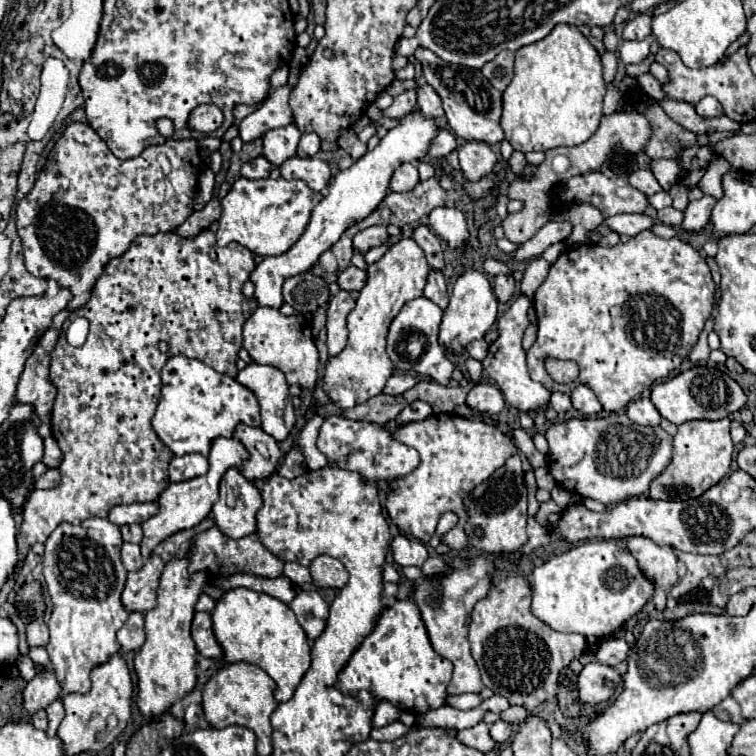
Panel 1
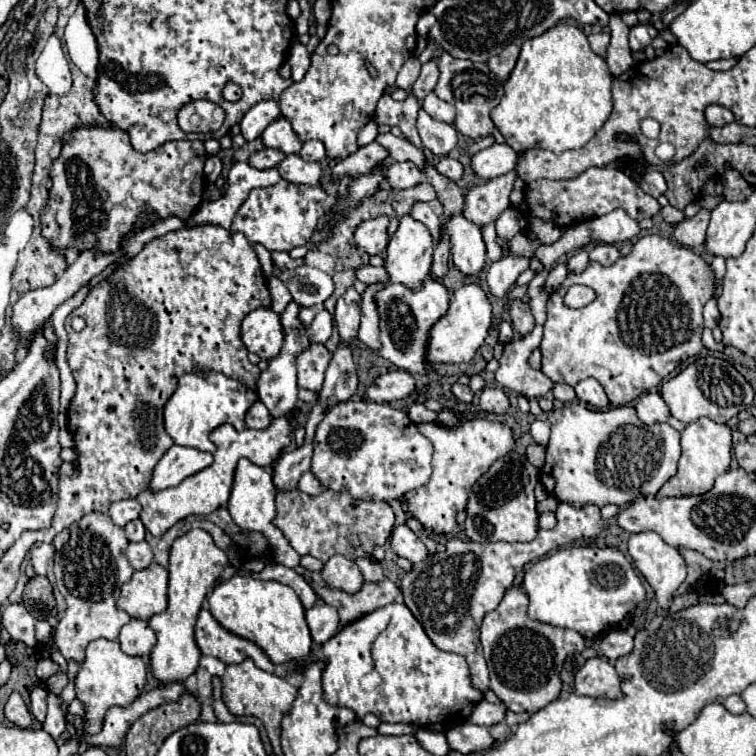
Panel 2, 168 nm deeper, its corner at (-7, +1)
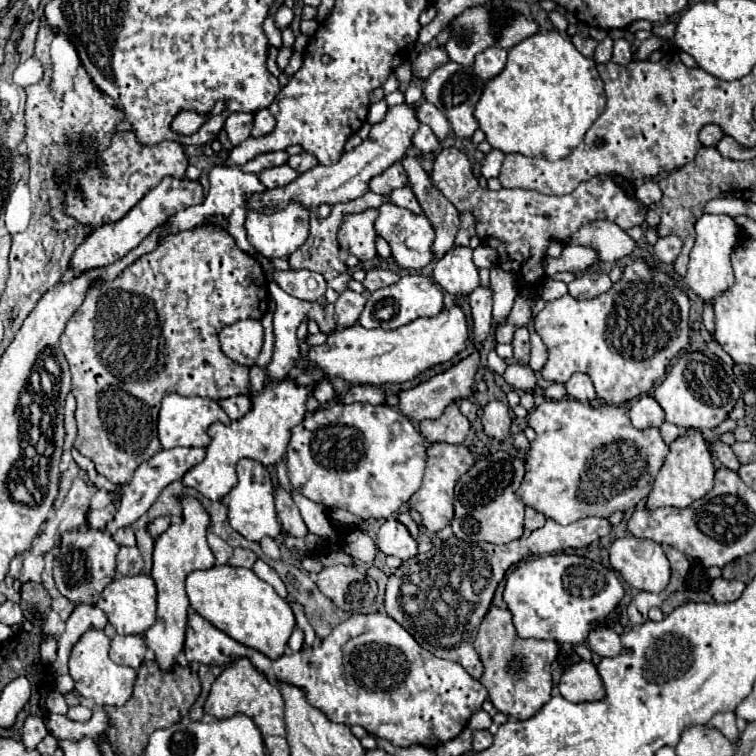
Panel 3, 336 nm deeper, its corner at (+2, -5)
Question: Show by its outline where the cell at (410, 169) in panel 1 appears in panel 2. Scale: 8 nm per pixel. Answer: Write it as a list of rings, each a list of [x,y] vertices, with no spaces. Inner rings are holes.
[[[392,162],[386,170],[386,182],[394,190],[412,188],[412,186],[420,184],[420,180],[422,180],[422,172],[412,162]]]

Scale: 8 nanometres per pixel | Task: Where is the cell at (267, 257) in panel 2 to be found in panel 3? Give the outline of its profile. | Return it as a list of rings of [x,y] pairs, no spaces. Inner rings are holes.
[[[213,166],[211,172],[209,172],[209,184],[211,186],[209,186],[209,192],[207,192],[205,200],[201,204],[197,204],[197,206],[191,206],[191,208],[185,208],[185,210],[173,214],[165,222],[165,226],[163,226],[161,234],[159,234],[159,240],[165,238],[167,234],[177,234],[177,232],[183,232],[183,230],[205,226],[205,224],[209,224],[211,218],[223,216],[225,222],[227,222],[225,230],[227,230],[227,234],[231,234],[235,238],[237,248],[241,248],[241,250],[245,250],[245,254],[253,256],[255,250],[247,242],[247,234],[245,234],[243,222],[245,222],[245,216],[247,216],[247,202],[249,202],[249,198],[253,194],[257,194],[257,192],[265,192],[267,190],[265,184],[259,180],[257,174],[245,174],[239,166]]]

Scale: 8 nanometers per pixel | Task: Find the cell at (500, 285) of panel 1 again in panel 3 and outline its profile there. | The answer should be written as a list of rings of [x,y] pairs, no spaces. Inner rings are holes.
[[[519,326],[515,330],[515,336],[513,336],[513,352],[515,352],[515,358],[521,360],[521,362],[527,362],[529,360],[529,332],[525,326]]]

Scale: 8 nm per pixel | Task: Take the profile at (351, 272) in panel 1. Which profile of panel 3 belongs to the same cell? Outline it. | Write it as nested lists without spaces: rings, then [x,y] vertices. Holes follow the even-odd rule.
[[[373,268],[373,270],[367,272],[367,276],[365,276],[365,280],[363,280],[363,286],[365,286],[369,292],[373,292],[373,290],[379,290],[379,288],[383,288],[383,286],[389,286],[389,284],[393,284],[393,282],[397,282],[397,280],[399,280],[399,276],[397,276],[395,272],[391,272],[391,270]]]

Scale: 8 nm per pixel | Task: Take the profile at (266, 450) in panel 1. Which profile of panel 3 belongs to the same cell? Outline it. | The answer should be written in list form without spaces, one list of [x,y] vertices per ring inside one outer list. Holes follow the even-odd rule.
[[[233,396],[233,398],[225,398],[221,406],[231,420],[237,420],[237,418],[243,418],[251,410],[253,404],[249,396]]]

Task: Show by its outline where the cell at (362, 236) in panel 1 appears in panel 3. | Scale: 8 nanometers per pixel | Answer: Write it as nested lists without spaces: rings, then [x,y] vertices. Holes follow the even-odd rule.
[[[365,210],[361,214],[349,214],[343,220],[343,226],[339,230],[339,244],[345,252],[357,256],[361,262],[363,260],[373,260],[377,256],[375,250],[375,218],[377,210]]]

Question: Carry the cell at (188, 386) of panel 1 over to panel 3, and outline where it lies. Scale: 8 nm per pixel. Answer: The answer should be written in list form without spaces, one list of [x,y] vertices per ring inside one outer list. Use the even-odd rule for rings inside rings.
[[[167,394],[161,402],[161,410],[159,410],[159,424],[157,424],[157,432],[159,432],[159,442],[163,448],[175,448],[175,446],[193,446],[193,448],[205,448],[209,446],[211,438],[207,436],[207,428],[215,422],[223,422],[229,424],[229,416],[221,410],[219,400],[207,400],[207,398],[187,398],[187,396],[179,396],[179,394]]]

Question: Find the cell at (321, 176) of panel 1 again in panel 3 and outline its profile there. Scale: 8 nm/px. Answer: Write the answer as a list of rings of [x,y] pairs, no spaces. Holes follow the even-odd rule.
[[[283,164],[283,166],[277,166],[277,168],[267,168],[259,174],[259,180],[269,188],[281,188],[281,186],[287,186],[289,182],[293,182],[295,178],[299,176],[299,172],[295,172],[291,166]]]

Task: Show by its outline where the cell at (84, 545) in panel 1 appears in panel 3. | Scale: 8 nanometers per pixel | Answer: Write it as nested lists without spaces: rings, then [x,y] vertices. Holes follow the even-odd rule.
[[[87,526],[87,528],[65,532],[61,536],[61,544],[55,550],[55,562],[53,562],[53,578],[57,590],[65,598],[69,598],[73,606],[79,604],[95,606],[105,586],[113,582],[117,576],[117,564],[115,564],[117,552],[119,552],[119,544],[101,530],[93,530]]]

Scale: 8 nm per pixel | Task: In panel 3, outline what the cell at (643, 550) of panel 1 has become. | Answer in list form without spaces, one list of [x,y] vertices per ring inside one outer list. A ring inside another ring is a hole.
[[[635,536],[619,538],[609,550],[611,566],[637,590],[661,592],[671,578],[669,560],[661,544]]]

